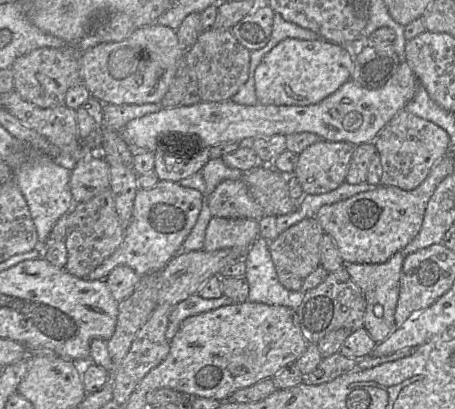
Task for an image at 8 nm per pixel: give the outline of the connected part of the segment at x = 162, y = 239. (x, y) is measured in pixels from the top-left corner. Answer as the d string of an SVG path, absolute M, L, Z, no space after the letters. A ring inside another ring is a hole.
M159 180L150 189L139 188L133 214L124 238L116 251L90 272L85 279L104 280L117 266L126 265L138 275L161 272L167 263L182 250L182 245L194 227L203 205L203 194L178 182Z

